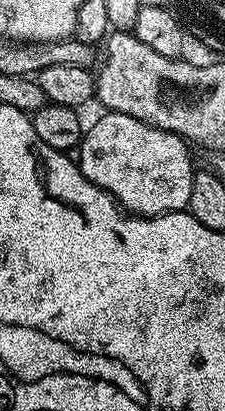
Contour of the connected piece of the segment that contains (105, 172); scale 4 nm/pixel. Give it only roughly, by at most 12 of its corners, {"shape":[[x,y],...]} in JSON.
{"shape":[[103,113],[79,172],[135,217],[187,207],[183,136]]}

